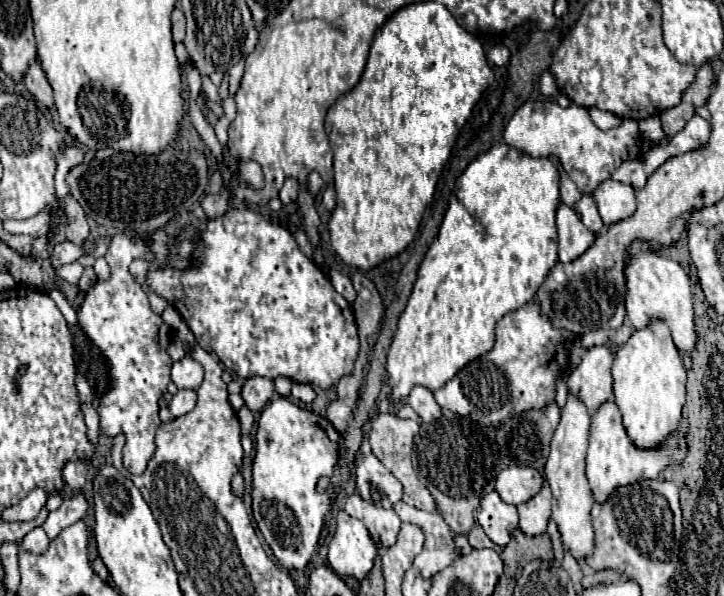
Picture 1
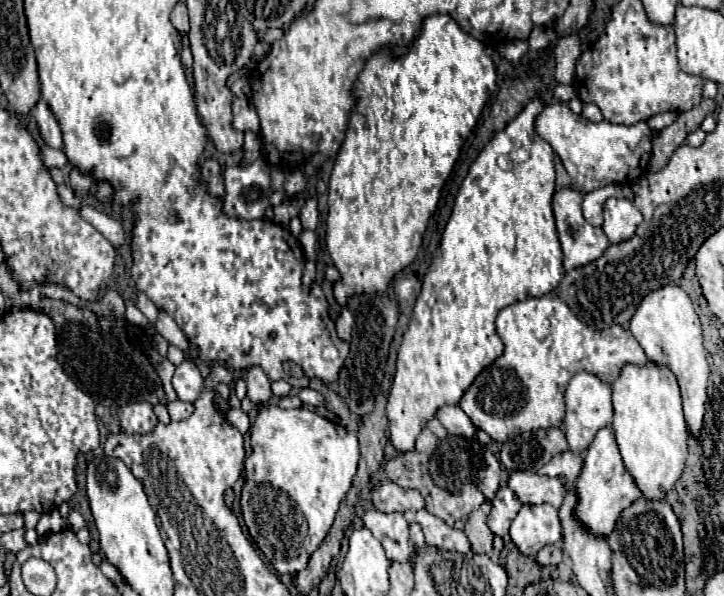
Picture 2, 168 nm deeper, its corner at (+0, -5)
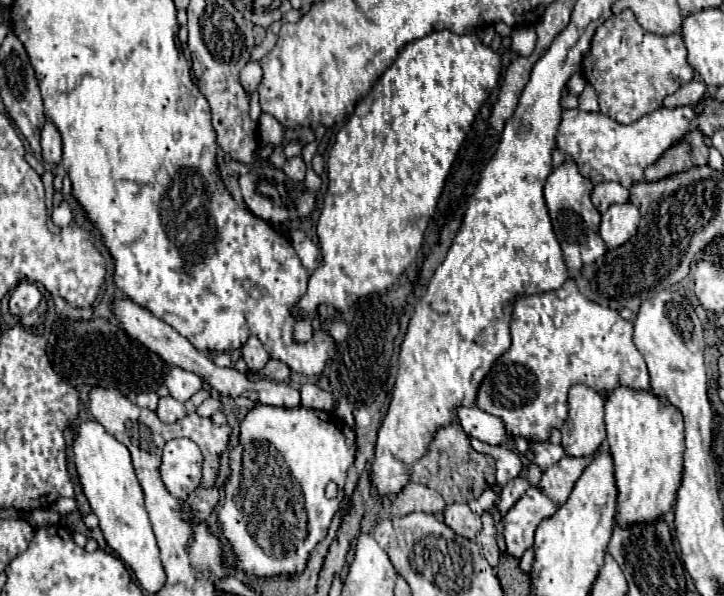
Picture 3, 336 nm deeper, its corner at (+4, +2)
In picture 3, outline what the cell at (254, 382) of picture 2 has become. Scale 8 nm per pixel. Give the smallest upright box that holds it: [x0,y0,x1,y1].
[241,337,269,375]

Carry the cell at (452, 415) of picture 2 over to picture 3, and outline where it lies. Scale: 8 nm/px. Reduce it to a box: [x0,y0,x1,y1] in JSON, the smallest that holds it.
[453,407,507,445]

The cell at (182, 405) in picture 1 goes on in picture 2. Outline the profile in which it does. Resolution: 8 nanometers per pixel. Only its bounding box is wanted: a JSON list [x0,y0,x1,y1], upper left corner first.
[167,400,193,420]

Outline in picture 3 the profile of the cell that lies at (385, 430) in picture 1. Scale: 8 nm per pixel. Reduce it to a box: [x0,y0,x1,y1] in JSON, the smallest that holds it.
[411,423,495,505]

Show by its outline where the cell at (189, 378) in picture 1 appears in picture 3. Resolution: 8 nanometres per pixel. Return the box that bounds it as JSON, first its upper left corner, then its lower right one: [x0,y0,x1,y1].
[165,367,203,403]

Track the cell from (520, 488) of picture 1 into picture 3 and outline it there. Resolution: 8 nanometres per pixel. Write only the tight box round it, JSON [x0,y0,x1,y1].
[537,455,591,505]

